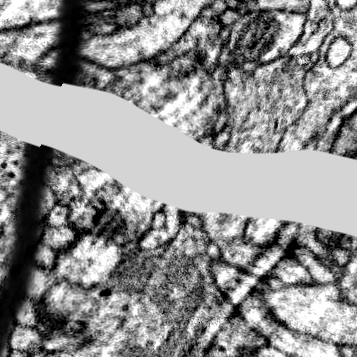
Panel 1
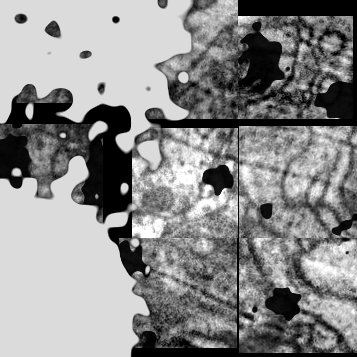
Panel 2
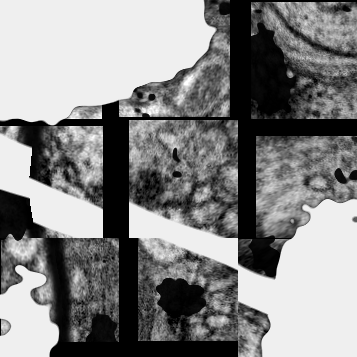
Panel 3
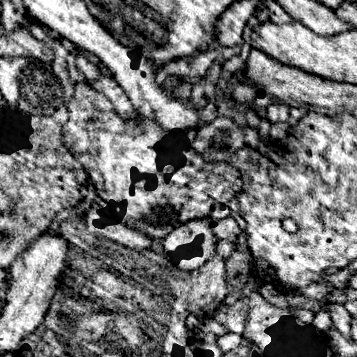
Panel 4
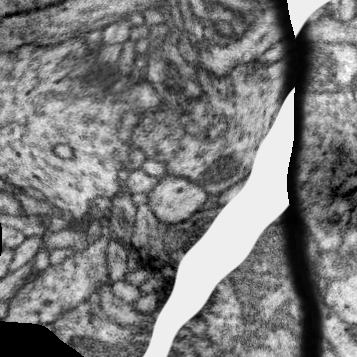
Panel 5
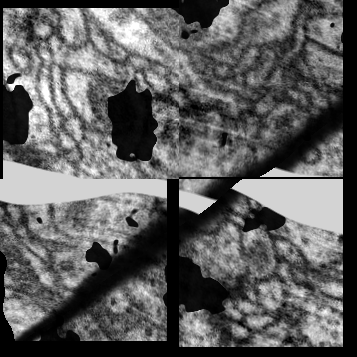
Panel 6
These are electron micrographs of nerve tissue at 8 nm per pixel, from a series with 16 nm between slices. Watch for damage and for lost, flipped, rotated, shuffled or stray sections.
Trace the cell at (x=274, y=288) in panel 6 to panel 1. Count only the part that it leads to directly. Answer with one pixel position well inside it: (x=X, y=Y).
(x=24, y=340)

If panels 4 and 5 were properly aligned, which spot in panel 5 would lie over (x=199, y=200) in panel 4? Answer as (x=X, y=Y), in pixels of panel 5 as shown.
(x=185, y=158)

